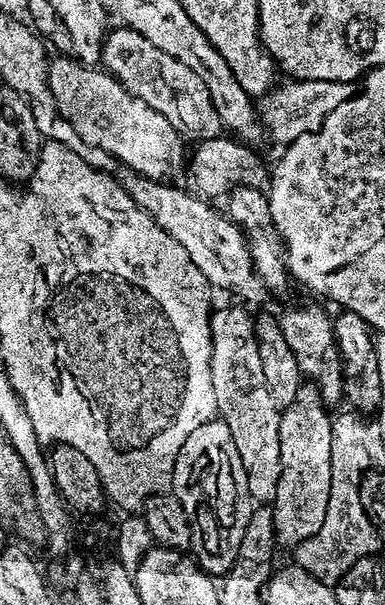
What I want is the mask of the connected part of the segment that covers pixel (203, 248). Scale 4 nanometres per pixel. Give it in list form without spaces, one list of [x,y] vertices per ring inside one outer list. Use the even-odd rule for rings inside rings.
[[[103,150],[102,169],[99,173],[105,176],[114,175],[115,181],[120,183],[128,197],[134,200],[134,204],[151,216],[170,238],[178,240],[184,254],[190,258],[193,269],[199,271],[201,279],[207,285],[210,283],[216,288],[226,290],[245,303],[252,302],[260,297],[262,292],[265,293],[264,283],[256,276],[245,231],[241,230],[230,217],[223,213],[220,215],[212,207],[211,201],[195,193],[187,194],[186,191],[179,190],[176,184],[161,184],[155,178],[143,178],[128,166],[121,165],[120,171],[112,174],[116,169],[118,169],[116,158]]]

